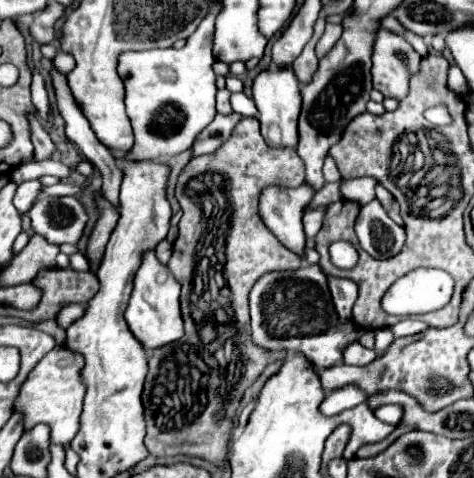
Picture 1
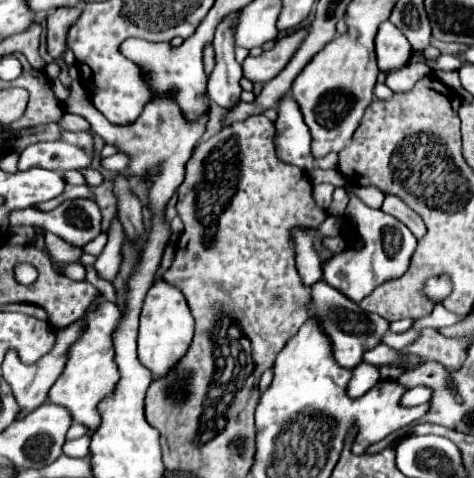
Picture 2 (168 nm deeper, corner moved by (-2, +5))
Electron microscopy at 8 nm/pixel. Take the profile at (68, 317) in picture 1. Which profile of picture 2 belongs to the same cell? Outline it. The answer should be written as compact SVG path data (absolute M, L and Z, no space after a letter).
M110 301L102 303L96 313L88 315L86 333L72 345L66 369L62 371L62 375L58 377L58 381L48 393L50 403L58 403L70 409L74 421L84 423L88 429L100 427L98 403L114 393L120 379L120 371L114 363L114 343L112 343L112 335L114 335L114 327L118 325L118 319L122 319L122 311Z

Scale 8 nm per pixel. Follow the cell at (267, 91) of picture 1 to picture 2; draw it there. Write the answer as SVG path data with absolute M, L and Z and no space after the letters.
M288 95L278 105L276 127L284 127L276 139L276 155L284 163L296 165L302 171L312 171L316 161L310 153L310 131L302 119L298 103Z

